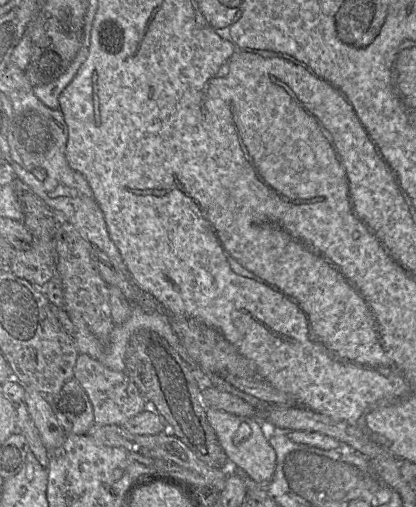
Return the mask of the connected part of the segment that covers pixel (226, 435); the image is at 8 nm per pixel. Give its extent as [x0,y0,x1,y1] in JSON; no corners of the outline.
[207,409,276,485]

